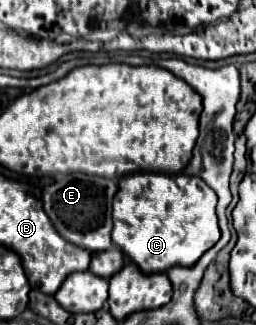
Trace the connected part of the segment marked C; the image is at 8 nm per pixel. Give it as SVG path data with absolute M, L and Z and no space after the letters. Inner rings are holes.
M136 172L122 176L112 202L112 220L112 242L146 274L166 272L172 266L192 266L220 238L216 194L202 178L186 174Z

